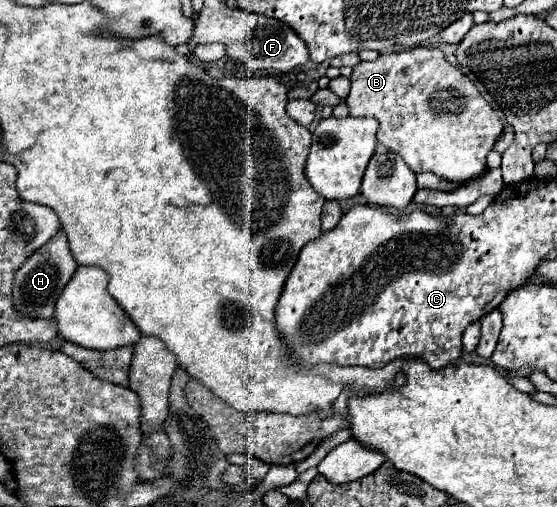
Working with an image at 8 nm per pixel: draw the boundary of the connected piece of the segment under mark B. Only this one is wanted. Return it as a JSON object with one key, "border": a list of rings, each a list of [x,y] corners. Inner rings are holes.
{"border":[[[415,46],[403,52],[379,54],[373,62],[359,62],[353,68],[351,92],[345,102],[351,116],[373,116],[379,120],[379,144],[401,156],[415,174],[431,172],[455,184],[465,184],[485,172],[485,156],[503,132],[503,122],[491,104],[459,68],[445,60],[439,48]]]}

